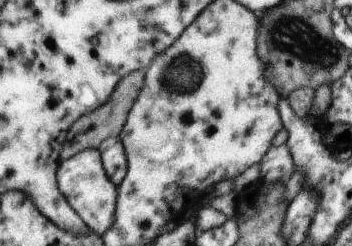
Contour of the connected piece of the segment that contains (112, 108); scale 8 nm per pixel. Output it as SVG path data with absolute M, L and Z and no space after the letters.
M146 71L134 72L132 76L128 76L128 80L124 80L124 84L120 84L120 88L116 88L116 94L110 96L110 100L103 106L100 106L94 112L82 116L68 130L68 133L59 143L61 150L59 151L60 161L68 160L72 156L76 156L78 152L87 150L88 148L100 149L100 146L111 137L121 137L121 133L127 124L132 106L136 103L136 98L140 96L140 92L144 89L146 80Z

